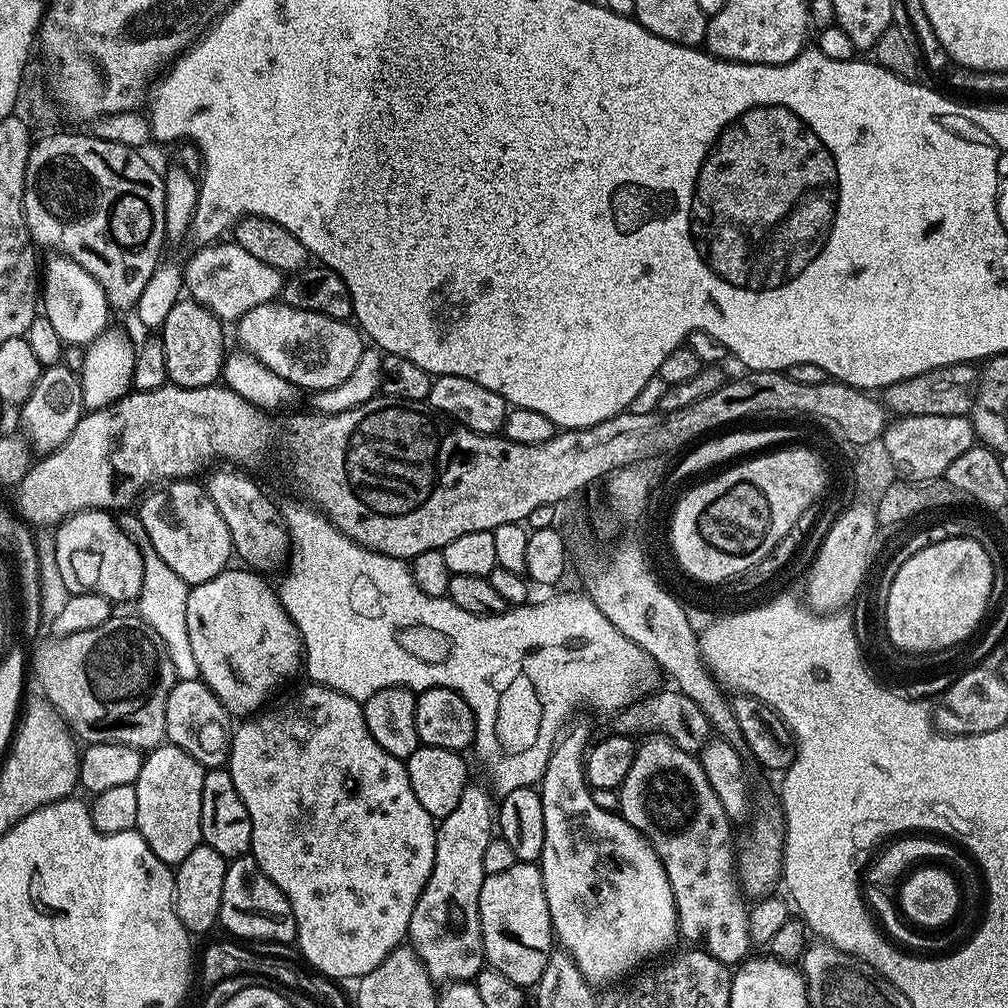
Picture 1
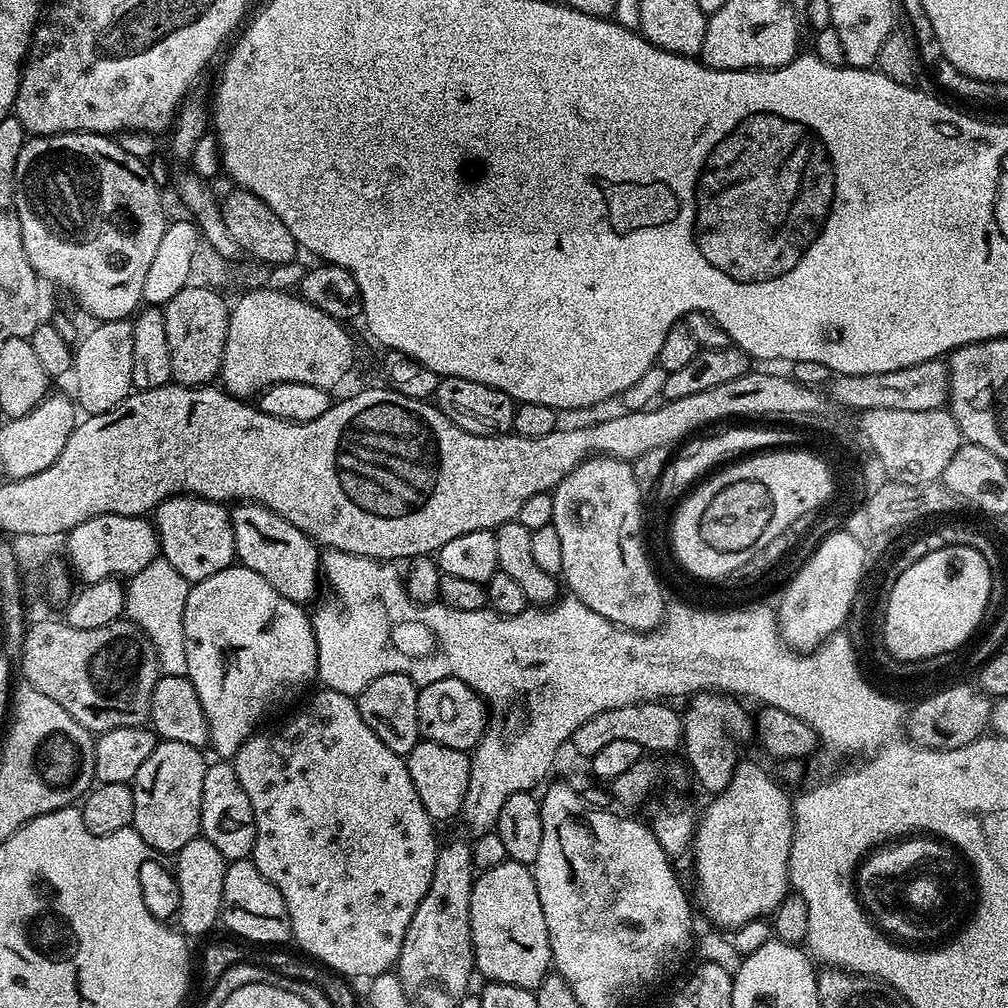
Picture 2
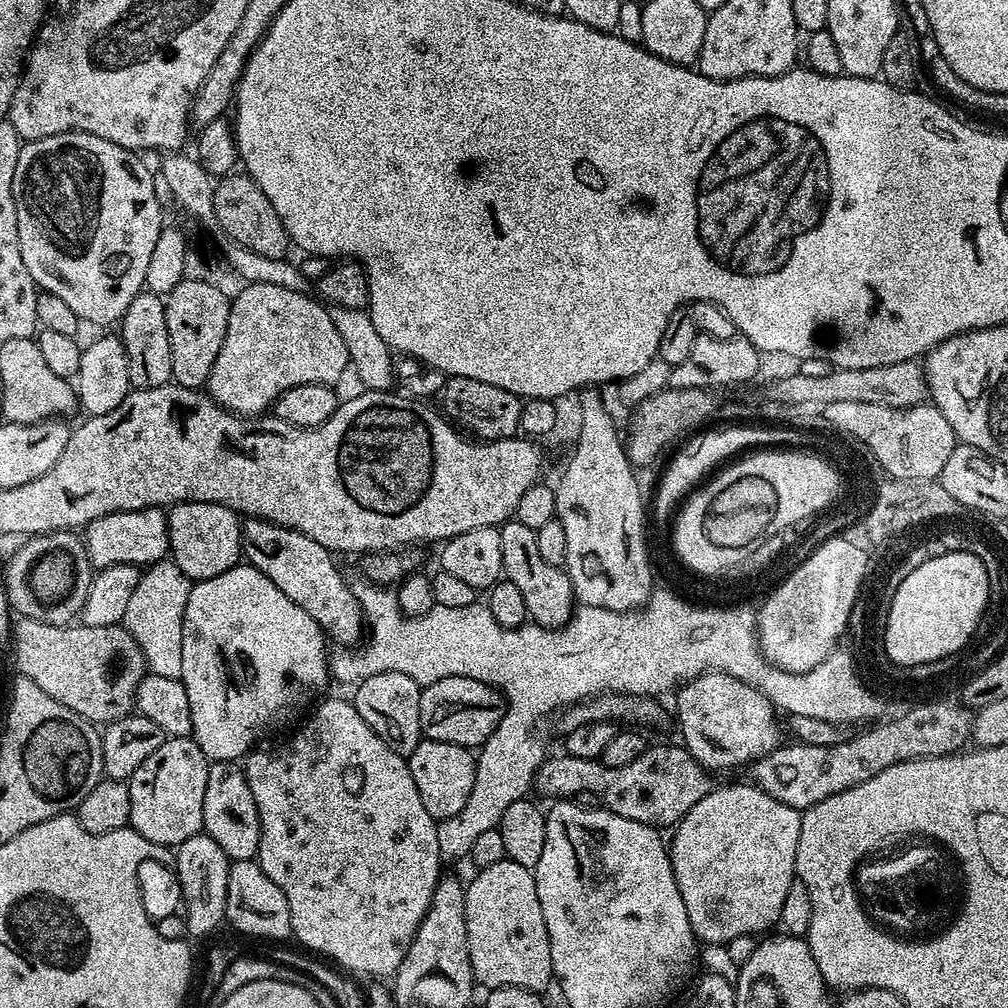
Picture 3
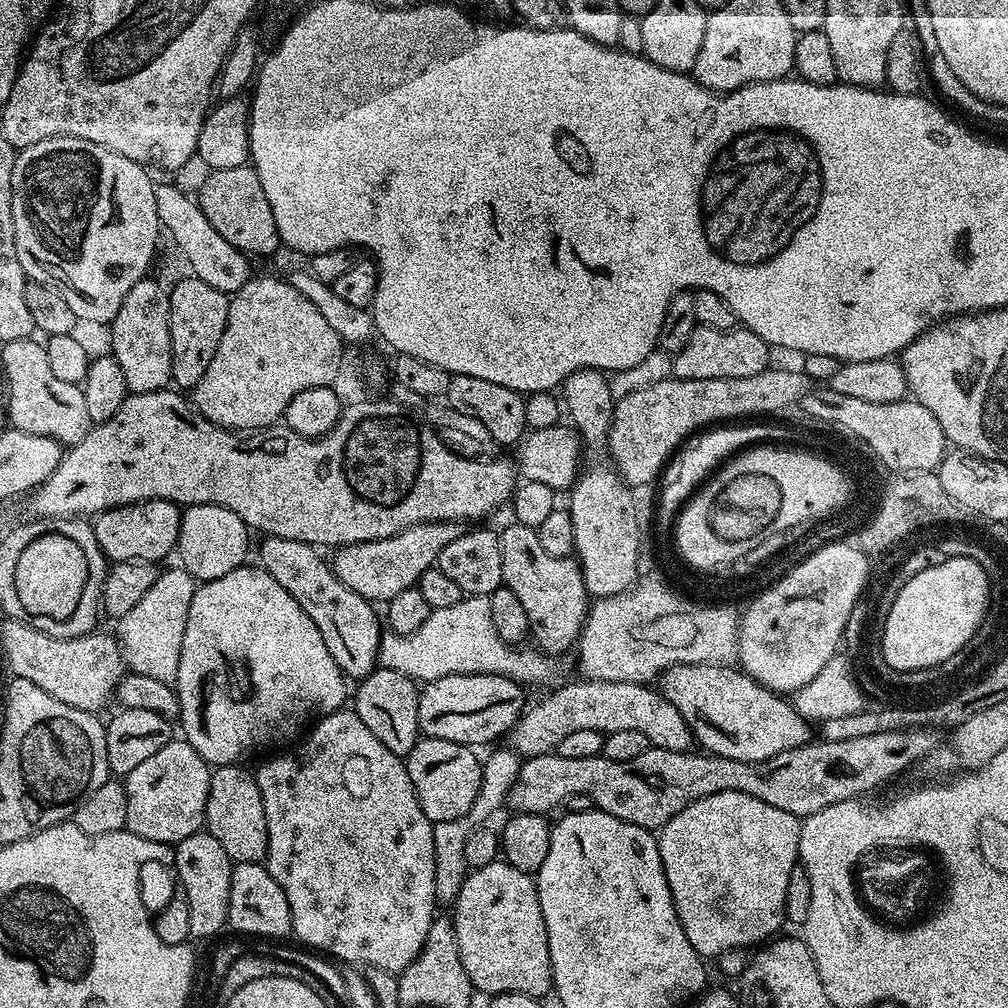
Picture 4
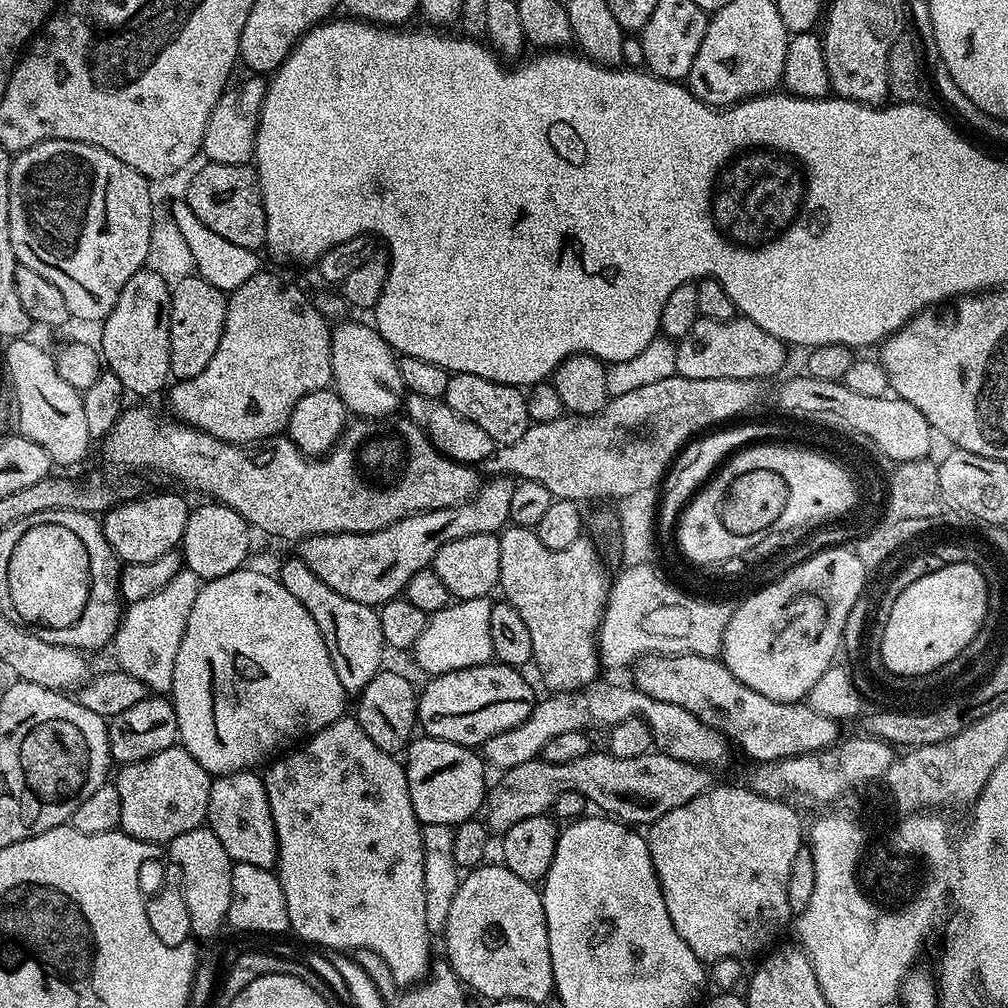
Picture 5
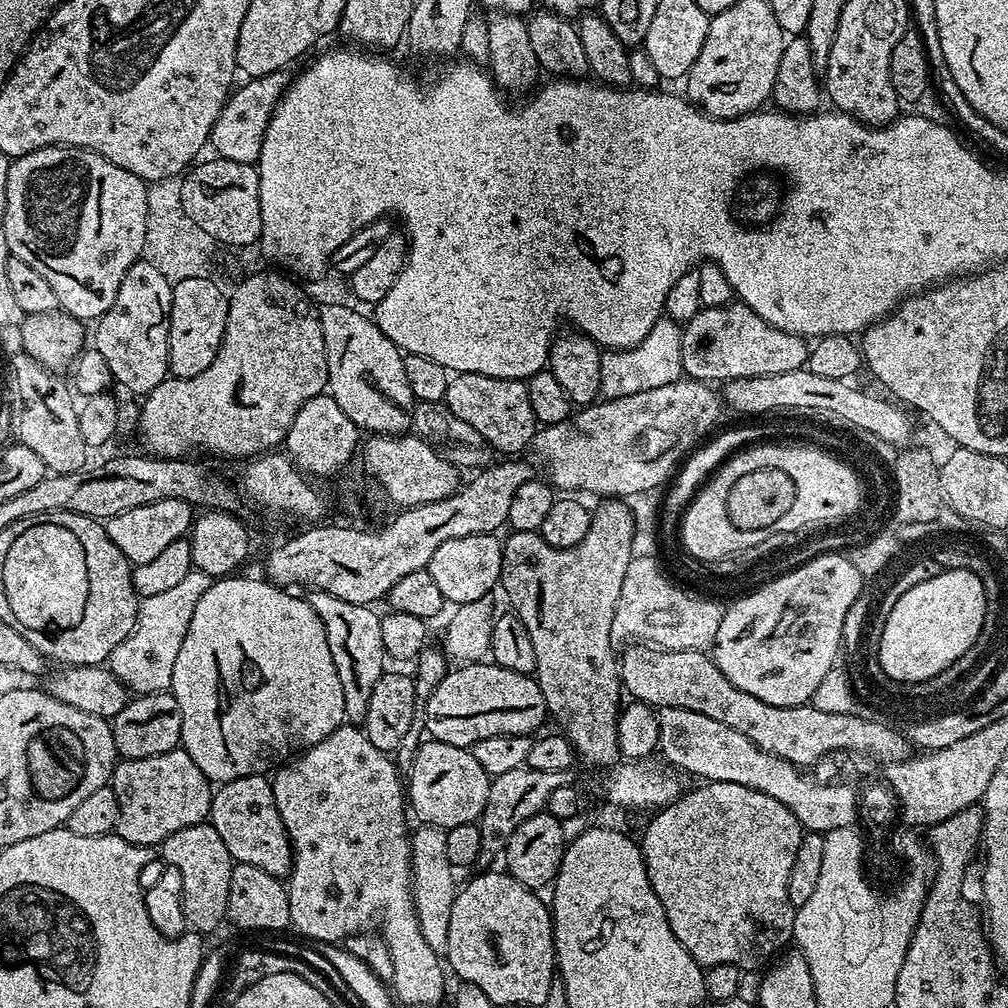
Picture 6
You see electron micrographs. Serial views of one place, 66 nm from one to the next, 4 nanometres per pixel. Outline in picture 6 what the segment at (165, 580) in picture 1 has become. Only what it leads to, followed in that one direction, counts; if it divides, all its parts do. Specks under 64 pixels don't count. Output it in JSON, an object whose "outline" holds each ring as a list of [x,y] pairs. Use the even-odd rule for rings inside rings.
{"outline":[[[194,570],[186,574],[186,578],[182,578],[182,582],[177,582],[172,589],[141,599],[134,630],[126,638],[126,642],[114,646],[106,661],[106,666],[128,687],[129,693],[145,696],[171,689],[174,662],[178,658],[178,650],[182,650],[182,638],[186,638],[186,630],[190,630],[194,606],[198,606],[198,598],[206,594],[213,582],[213,577]]]}

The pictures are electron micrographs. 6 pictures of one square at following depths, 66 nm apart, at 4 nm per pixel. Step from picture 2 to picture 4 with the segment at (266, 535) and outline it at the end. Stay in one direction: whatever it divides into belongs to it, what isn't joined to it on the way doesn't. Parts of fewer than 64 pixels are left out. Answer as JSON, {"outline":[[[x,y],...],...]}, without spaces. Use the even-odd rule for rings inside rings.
{"outline":[[[264,536],[260,544],[259,563],[268,571],[270,578],[282,586],[310,614],[310,622],[318,626],[322,634],[322,642],[326,642],[326,650],[330,650],[330,658],[344,673],[345,677],[359,682],[375,672],[380,659],[380,638],[382,620],[376,617],[373,601],[362,598],[350,590],[332,572],[332,565],[327,559],[319,556],[313,545],[301,540]]]}

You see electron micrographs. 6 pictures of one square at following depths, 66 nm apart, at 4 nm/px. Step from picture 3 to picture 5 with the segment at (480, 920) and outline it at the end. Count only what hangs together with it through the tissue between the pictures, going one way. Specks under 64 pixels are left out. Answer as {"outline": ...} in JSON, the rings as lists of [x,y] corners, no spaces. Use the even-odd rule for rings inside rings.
{"outline":[[[485,862],[479,868],[471,869],[460,881],[458,894],[454,894],[454,903],[450,906],[450,914],[446,914],[446,926],[442,933],[444,944],[448,947],[446,959],[452,965],[452,971],[460,977],[460,983],[471,991],[473,988],[489,1002],[525,1000],[540,1006],[554,992],[550,942],[541,889],[533,881],[518,878],[518,874],[505,868],[503,863],[492,863]]]}

